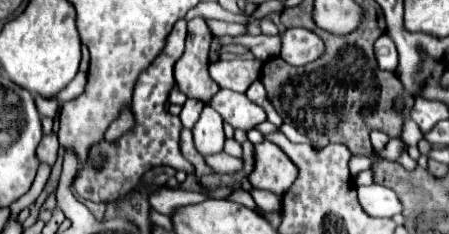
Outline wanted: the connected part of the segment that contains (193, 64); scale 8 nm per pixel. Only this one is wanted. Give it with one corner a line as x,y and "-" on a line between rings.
204,19
188,21
186,51
174,67
178,89
186,97
198,99
202,103
210,103
210,99
220,91
220,87
208,73
210,41
212,41
212,33

